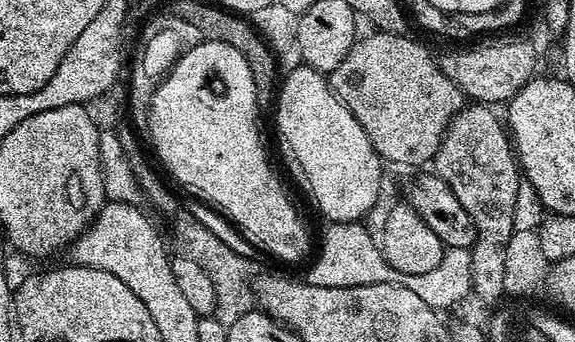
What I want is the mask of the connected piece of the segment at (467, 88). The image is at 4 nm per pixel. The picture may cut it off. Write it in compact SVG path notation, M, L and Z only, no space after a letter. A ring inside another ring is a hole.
M492 38L489 44L480 44L484 42L476 42L473 48L470 46L460 46L457 52L448 52L444 57L440 56L438 63L441 71L444 72L446 78L457 84L464 92L465 97L469 101L486 104L489 106L503 105L505 102L513 100L522 90L522 86L526 86L529 80L533 79L536 68L536 52L524 40L504 40L508 38Z

